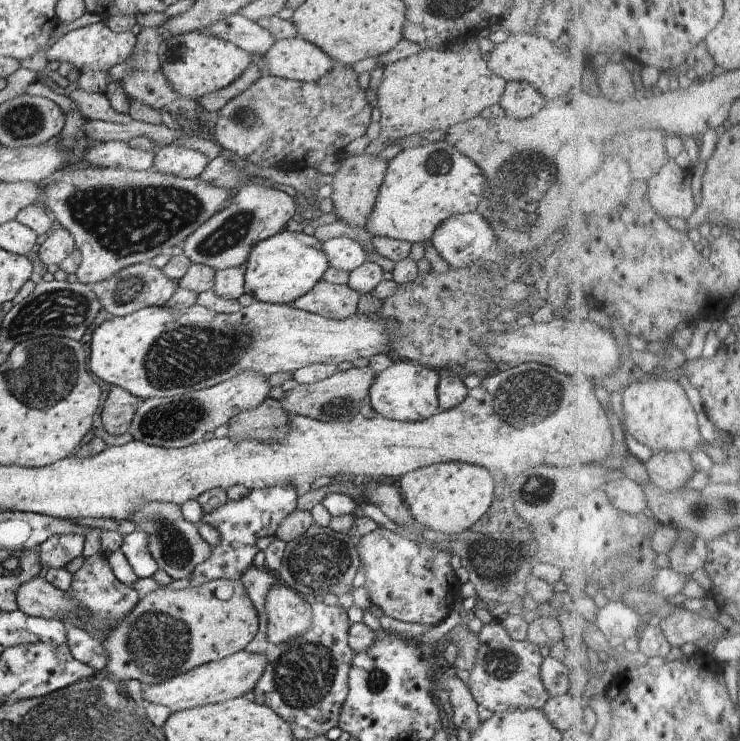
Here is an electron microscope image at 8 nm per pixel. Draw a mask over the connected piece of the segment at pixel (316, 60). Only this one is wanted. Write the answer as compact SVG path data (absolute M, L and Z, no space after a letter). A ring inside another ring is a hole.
M300 36L277 40L264 53L264 65L270 75L298 82L315 82L332 70L334 62Z

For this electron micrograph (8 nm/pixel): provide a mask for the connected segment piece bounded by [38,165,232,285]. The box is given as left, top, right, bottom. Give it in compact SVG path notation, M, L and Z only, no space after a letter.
M81 165L63 168L60 178L52 180L38 194L38 200L75 239L75 248L82 254L81 264L75 274L81 283L93 285L106 280L127 266L139 262L149 263L158 254L170 252L176 245L183 245L204 222L226 208L232 192L227 188L212 186L198 178L178 178L172 174L160 174L154 170L122 170L122 168L96 168Z

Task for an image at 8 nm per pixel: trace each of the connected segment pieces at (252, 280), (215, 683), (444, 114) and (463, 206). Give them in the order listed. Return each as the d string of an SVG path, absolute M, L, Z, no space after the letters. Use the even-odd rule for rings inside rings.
M284 229L258 242L243 267L246 294L250 294L256 301L290 305L322 280L329 264L322 243L314 235Z
M240 650L222 660L207 662L184 674L169 678L166 682L152 684L152 686L141 685L142 698L145 703L162 704L173 711L226 702L242 697L246 692L253 690L263 675L266 664L268 664L266 654L248 654L246 650Z
M470 39L460 51L432 47L422 49L415 54L386 65L383 68L380 86L376 90L376 100L378 100L380 112L378 119L381 125L380 136L366 147L365 153L367 155L378 155L385 147L393 144L394 140L400 140L402 136L440 128L446 131L446 128L476 118L485 108L499 103L507 81L491 72L481 54L478 44Z
M439 140L426 143L424 146L415 145L402 149L387 163L386 174L365 228L372 232L373 236L386 236L411 244L426 242L430 240L430 236L438 225L447 218L477 210L478 202L482 200L485 182L486 178L479 166L446 141Z

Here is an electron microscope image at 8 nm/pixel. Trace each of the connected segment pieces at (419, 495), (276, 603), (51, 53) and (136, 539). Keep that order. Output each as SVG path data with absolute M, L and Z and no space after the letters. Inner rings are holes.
M452 461L416 469L400 478L402 500L415 522L436 533L454 535L470 528L489 511L495 481L485 468Z
M283 582L268 592L264 614L268 618L266 634L270 646L302 636L312 624L312 605Z
M103 21L72 30L59 37L46 49L47 62L68 62L82 73L109 70L124 62L136 46L136 36L131 31L114 32Z
M135 530L123 537L120 550L138 578L150 578L159 569L148 550L148 534Z

